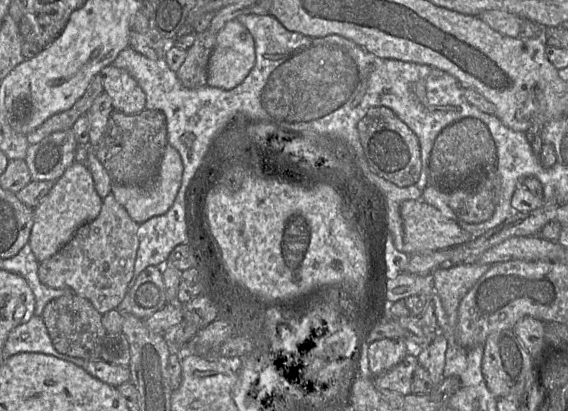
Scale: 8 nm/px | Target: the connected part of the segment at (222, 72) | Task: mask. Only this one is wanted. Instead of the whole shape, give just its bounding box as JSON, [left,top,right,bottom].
[207,20,255,89]

